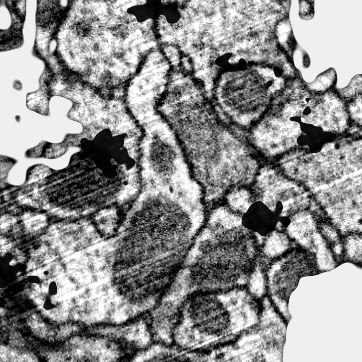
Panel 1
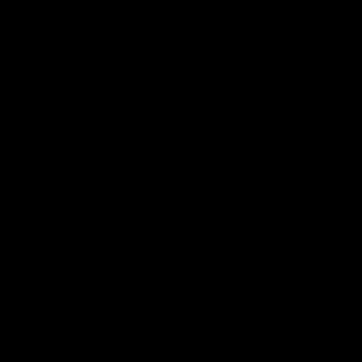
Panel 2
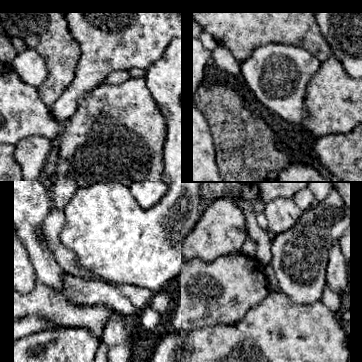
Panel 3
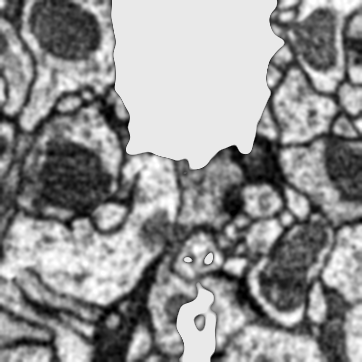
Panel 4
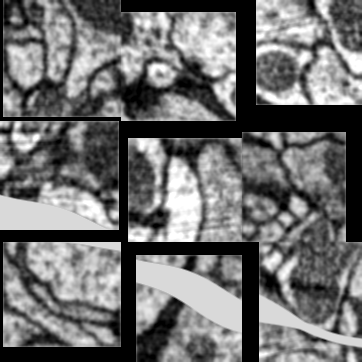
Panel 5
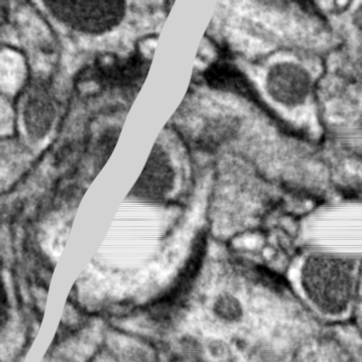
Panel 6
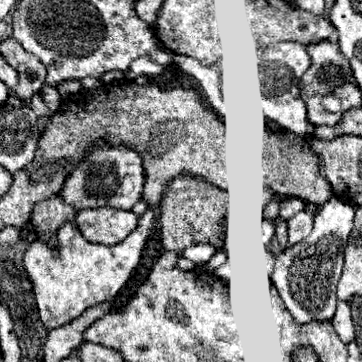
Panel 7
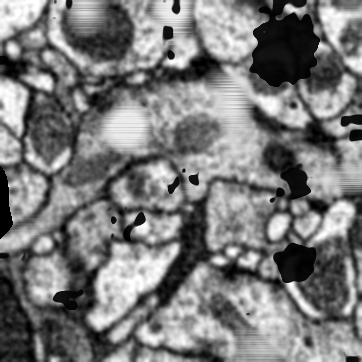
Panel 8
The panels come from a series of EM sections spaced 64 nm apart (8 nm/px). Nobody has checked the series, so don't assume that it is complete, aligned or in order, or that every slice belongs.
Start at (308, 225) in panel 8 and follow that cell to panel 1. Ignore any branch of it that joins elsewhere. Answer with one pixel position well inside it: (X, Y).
(277, 244)

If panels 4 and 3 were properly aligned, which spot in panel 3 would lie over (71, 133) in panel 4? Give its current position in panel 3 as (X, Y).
(116, 110)

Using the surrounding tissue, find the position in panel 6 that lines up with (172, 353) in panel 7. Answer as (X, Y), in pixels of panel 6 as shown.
(227, 348)

